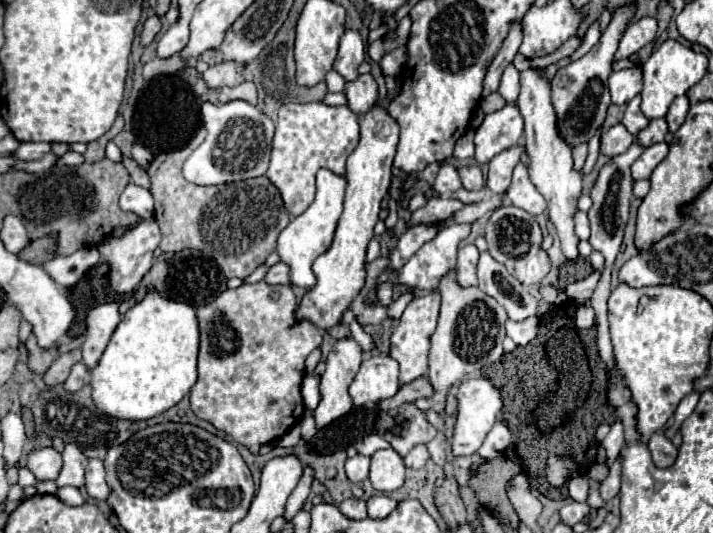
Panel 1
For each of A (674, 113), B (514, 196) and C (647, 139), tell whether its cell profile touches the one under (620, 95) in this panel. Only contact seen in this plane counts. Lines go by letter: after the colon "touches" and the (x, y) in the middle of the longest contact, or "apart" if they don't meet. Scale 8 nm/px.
A: apart
B: apart
C: apart

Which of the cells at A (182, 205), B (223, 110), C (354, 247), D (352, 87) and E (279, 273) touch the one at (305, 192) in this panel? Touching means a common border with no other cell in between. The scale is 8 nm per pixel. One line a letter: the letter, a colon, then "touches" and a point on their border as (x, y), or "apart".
A: touches (279, 195)
B: touches (270, 147)
C: touches (355, 146)
D: touches (351, 110)
E: apart

